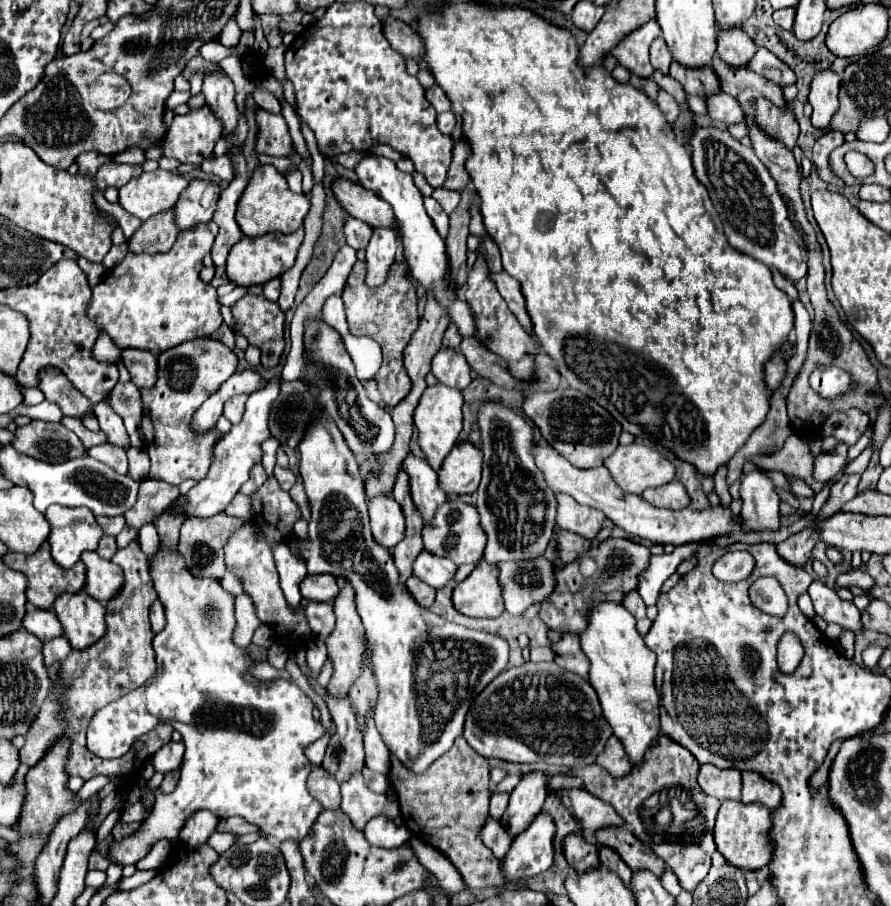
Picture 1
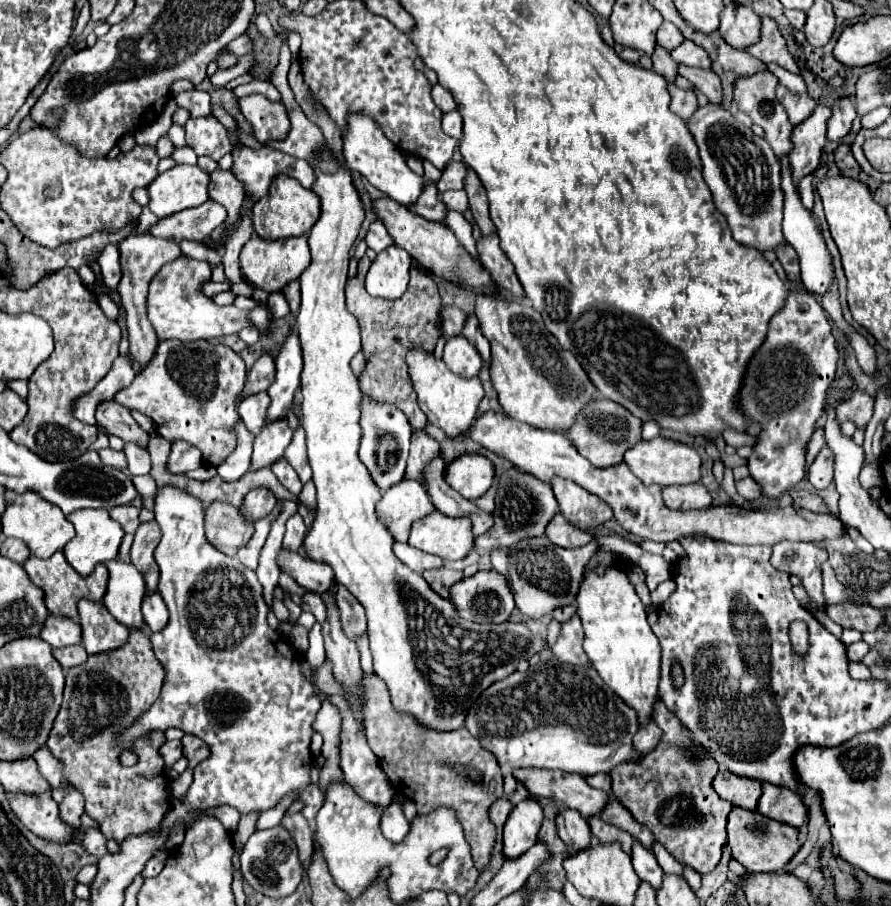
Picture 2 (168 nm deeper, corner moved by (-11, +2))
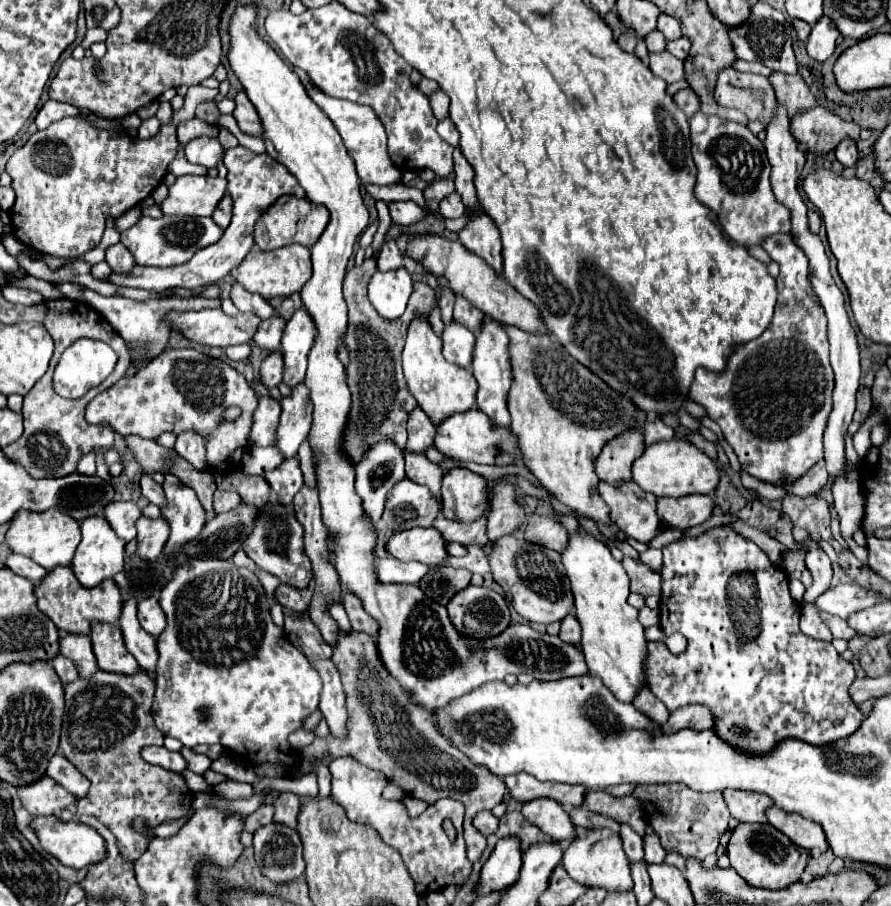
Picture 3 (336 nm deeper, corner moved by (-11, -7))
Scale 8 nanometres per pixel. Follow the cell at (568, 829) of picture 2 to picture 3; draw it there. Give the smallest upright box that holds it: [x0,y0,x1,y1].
[521,797,575,843]

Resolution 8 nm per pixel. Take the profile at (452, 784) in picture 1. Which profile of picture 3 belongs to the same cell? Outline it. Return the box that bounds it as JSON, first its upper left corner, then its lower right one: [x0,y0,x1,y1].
[299,631,507,863]

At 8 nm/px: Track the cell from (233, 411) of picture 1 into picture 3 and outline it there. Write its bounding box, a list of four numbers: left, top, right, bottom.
[249,397,281,447]

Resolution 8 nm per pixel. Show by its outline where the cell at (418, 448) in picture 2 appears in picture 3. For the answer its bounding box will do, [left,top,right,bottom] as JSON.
[407,407,435,453]

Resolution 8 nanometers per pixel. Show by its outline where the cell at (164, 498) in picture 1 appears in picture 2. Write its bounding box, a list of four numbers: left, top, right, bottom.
[167,440,201,474]

